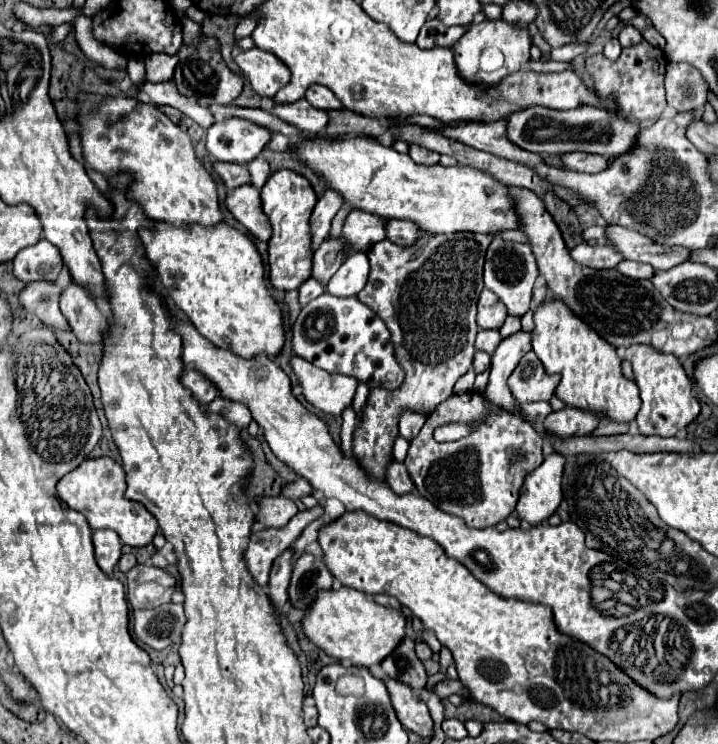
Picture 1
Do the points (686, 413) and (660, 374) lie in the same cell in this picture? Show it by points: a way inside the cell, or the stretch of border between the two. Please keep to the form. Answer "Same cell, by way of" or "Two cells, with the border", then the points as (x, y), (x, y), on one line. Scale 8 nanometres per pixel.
Same cell, by way of (669, 378)

